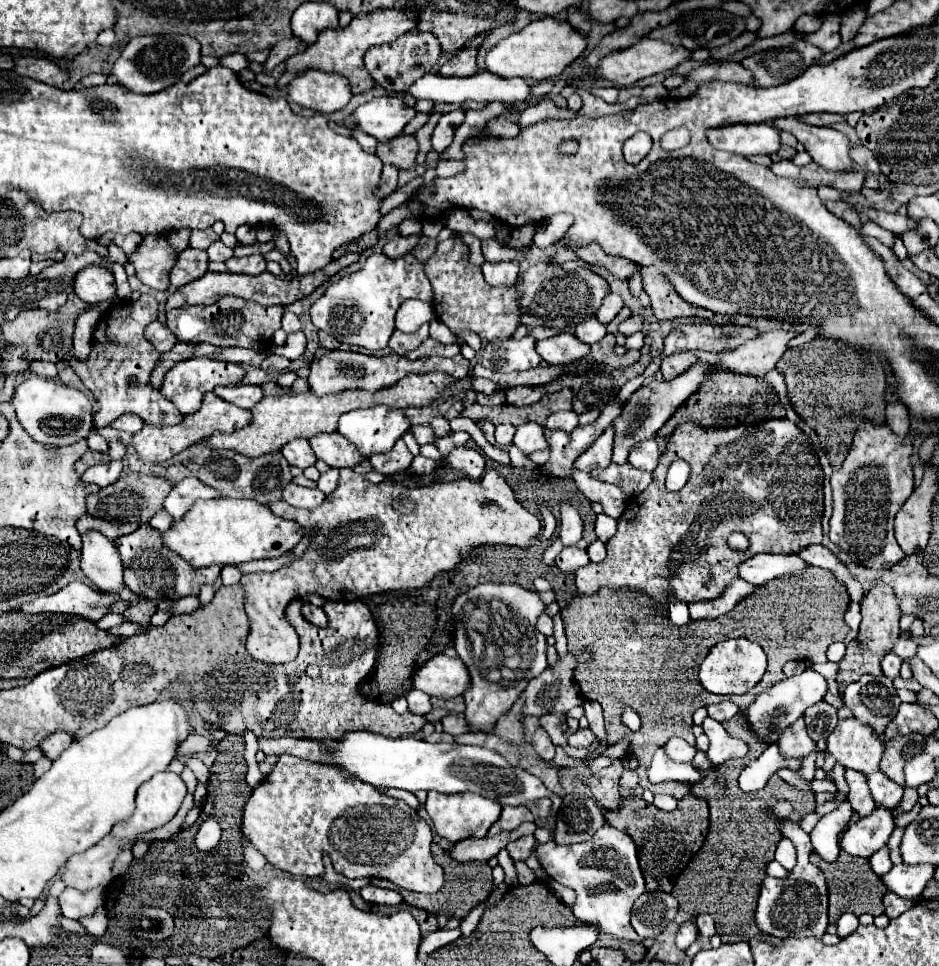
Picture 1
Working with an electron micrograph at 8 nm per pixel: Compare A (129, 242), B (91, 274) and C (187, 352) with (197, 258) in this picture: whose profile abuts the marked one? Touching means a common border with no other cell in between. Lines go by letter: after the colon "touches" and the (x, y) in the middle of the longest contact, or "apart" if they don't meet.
A: apart
B: apart
C: apart

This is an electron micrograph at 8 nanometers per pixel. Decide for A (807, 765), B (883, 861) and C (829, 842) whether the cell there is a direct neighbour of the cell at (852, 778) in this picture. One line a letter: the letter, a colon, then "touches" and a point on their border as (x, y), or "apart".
A: apart
B: apart
C: touches (850, 804)

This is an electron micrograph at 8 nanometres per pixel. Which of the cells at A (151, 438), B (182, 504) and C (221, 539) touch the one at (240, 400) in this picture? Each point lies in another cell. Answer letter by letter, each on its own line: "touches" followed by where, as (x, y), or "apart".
A: touches (230, 401)
B: apart
C: apart

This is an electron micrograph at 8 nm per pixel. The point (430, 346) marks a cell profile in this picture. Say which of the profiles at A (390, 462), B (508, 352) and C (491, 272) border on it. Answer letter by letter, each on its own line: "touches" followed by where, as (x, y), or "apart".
A: apart
B: apart
C: apart

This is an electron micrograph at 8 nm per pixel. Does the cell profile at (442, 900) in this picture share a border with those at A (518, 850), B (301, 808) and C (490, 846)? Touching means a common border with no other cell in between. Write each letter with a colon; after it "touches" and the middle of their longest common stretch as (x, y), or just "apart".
A: apart
B: touches (442, 876)
C: touches (463, 862)

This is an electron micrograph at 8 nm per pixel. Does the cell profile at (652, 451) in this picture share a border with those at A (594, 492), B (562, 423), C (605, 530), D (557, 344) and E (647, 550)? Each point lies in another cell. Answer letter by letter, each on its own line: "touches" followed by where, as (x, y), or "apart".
A: apart
B: apart
C: apart
D: apart
E: touches (657, 463)

